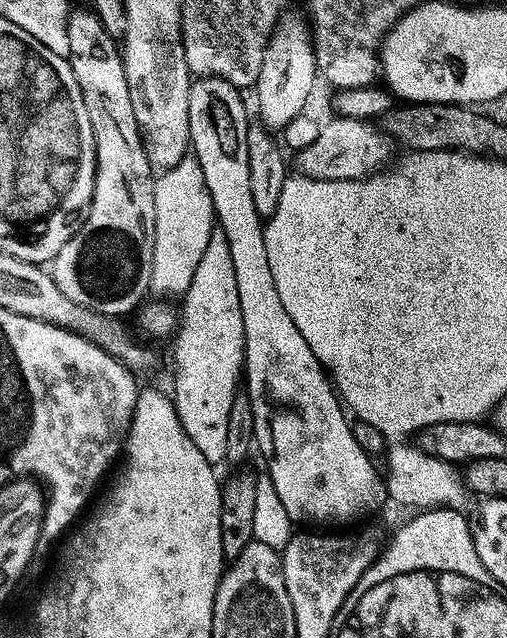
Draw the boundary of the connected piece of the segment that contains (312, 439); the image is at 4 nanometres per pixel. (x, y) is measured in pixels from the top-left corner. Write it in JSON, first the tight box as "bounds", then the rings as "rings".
{"bounds":[188,77,388,521],"rings":[[[219,77],[195,80],[188,95],[188,123],[192,155],[204,171],[204,183],[212,199],[217,228],[228,239],[228,251],[232,251],[236,295],[240,297],[240,315],[244,319],[244,394],[251,403],[253,440],[266,456],[265,472],[270,474],[291,521],[358,521],[376,512],[386,497],[388,501],[388,485],[382,482],[377,467],[370,462],[373,461],[371,454],[365,453],[354,438],[351,422],[346,422],[344,406],[326,370],[316,355],[312,355],[308,339],[300,335],[296,323],[292,323],[288,311],[284,311],[284,303],[280,303],[276,279],[272,279],[268,267],[268,247],[264,247],[264,221],[253,205],[247,139],[252,127],[246,122],[246,105],[242,97],[236,86]]]}

